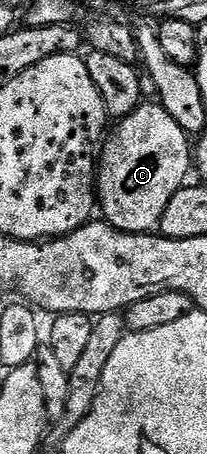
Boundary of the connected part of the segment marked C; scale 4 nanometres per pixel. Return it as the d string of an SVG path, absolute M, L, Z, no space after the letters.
M143 102L130 116L124 117L117 129L108 133L99 153L99 167L95 181L95 196L104 223L118 228L120 232L152 233L160 225L167 202L175 198L180 188L186 187L185 175L191 172L191 140L181 129L179 122L163 110L160 103Z

